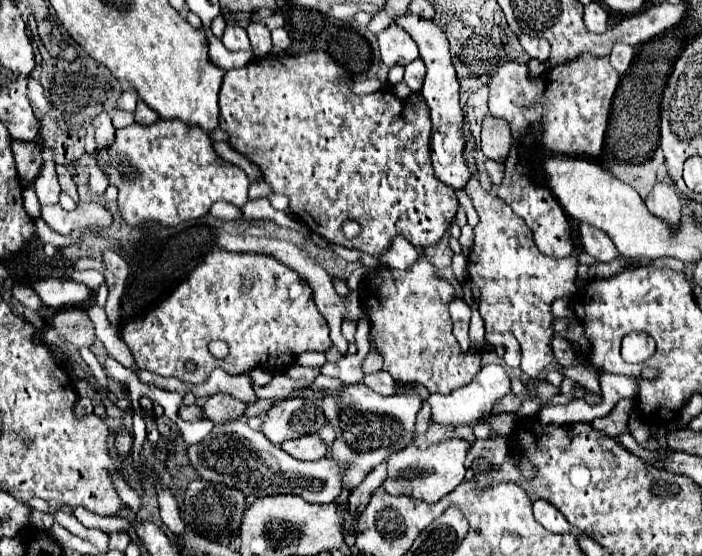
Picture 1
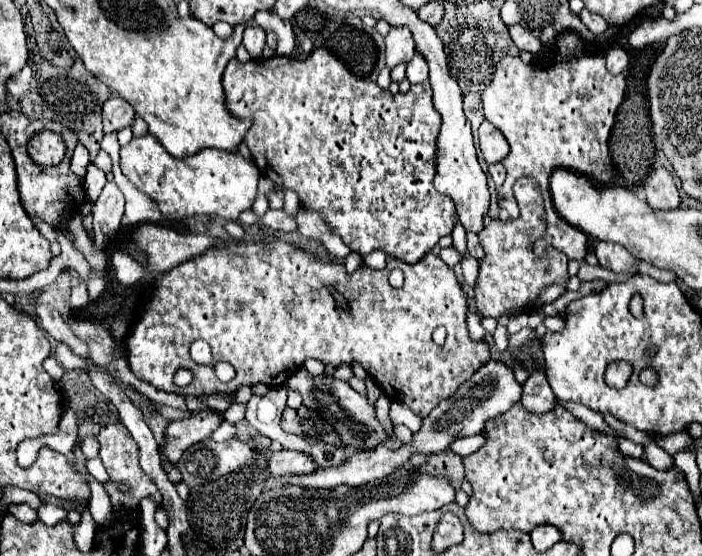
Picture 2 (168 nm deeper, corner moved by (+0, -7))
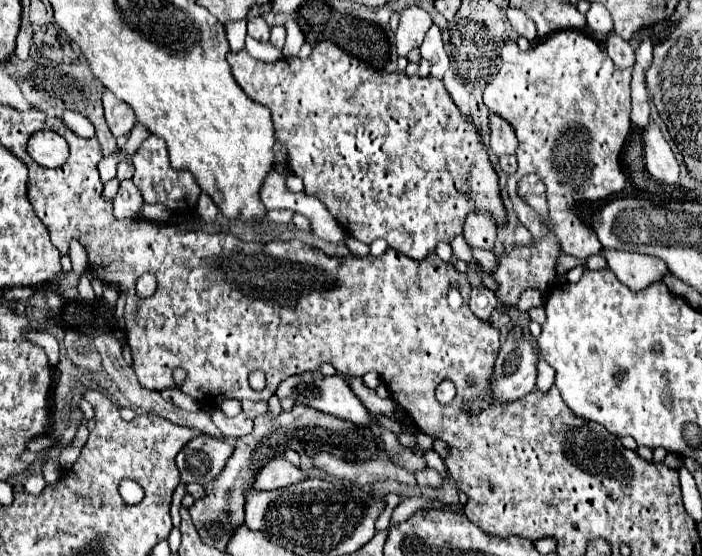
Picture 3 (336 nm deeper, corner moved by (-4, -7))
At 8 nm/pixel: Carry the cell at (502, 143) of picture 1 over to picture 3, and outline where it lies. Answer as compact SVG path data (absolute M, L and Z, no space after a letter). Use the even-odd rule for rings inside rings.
M490 115L490 149L500 155L512 155L518 147L518 139L514 135L514 129L508 121L504 121L498 115Z

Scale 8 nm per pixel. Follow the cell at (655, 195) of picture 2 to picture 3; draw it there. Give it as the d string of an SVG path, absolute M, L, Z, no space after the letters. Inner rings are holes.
M650 121L648 127L644 127L642 143L644 143L644 163L646 163L648 173L666 185L676 185L678 161L668 141L664 139L660 127L654 121Z

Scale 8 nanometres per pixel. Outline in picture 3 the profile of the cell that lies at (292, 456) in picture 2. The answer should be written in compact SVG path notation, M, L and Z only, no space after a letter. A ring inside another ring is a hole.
M272 459L272 461L268 461L258 473L256 473L256 479L254 479L254 485L252 485L252 489L256 489L256 491L272 491L272 489L282 489L282 487L288 487L288 485L292 485L292 483L298 483L298 481L302 481L302 479L306 479L308 475L300 469L300 467L296 467L296 465L292 465L292 463L288 463L286 459Z

